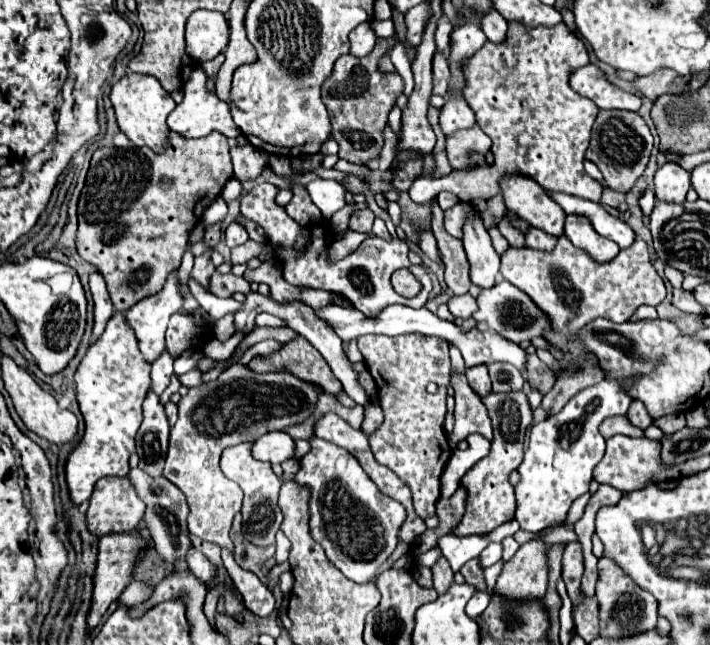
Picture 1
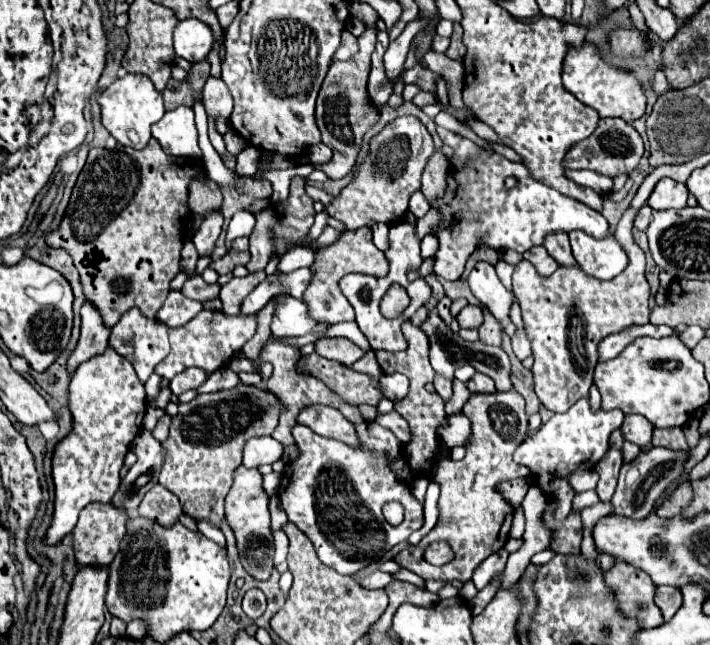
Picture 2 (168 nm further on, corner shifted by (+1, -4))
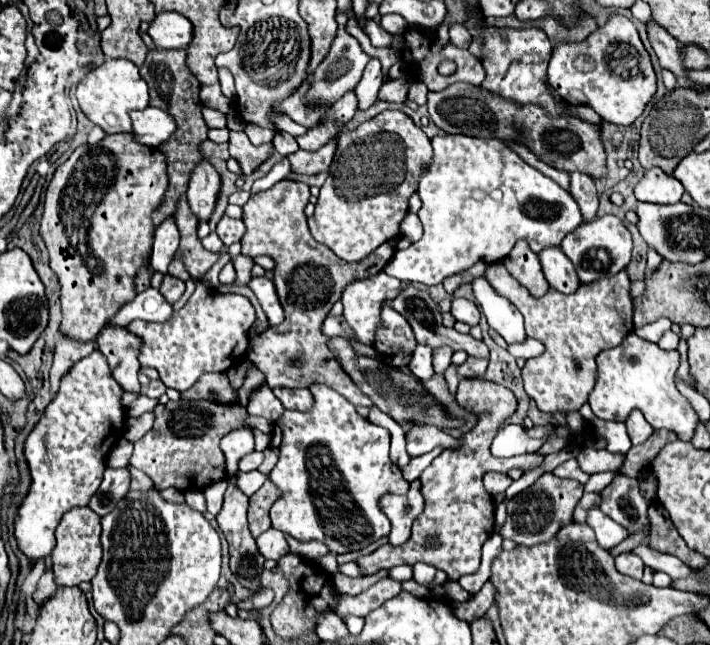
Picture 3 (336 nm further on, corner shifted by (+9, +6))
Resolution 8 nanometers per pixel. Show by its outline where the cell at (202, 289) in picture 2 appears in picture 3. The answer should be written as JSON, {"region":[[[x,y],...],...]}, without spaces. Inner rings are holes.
{"region":[[[165,274],[165,276],[163,276],[163,284],[159,286],[159,292],[163,294],[163,298],[169,300],[169,304],[173,304],[173,302],[177,302],[177,300],[181,298],[181,294],[185,292],[185,284],[183,284],[181,280]]]}

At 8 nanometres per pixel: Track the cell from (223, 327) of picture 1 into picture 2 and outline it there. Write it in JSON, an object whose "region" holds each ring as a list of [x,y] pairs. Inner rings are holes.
{"region":[[[261,270],[261,272],[253,272],[253,274],[247,274],[245,278],[231,278],[219,292],[219,298],[223,302],[223,312],[227,316],[235,316],[239,314],[239,306],[243,302],[243,298],[257,286],[261,284],[263,280],[267,278],[267,274]]]}

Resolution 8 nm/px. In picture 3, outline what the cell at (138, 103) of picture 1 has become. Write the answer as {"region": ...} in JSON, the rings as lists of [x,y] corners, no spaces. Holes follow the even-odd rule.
{"region":[[[105,60],[101,66],[93,68],[77,86],[77,100],[83,114],[107,134],[131,132],[131,110],[145,110],[149,104],[147,82],[139,76],[139,70],[129,60]]]}

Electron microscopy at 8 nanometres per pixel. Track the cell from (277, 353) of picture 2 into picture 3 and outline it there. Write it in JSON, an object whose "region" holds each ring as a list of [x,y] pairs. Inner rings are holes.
{"region":[[[281,180],[269,190],[253,194],[243,206],[243,222],[247,226],[247,232],[241,240],[243,254],[265,254],[273,258],[273,284],[285,310],[285,320],[279,326],[269,326],[263,334],[251,340],[247,356],[265,374],[269,388],[309,388],[311,384],[319,382],[339,392],[353,406],[371,408],[373,402],[365,394],[361,394],[355,382],[345,374],[345,370],[341,370],[337,356],[329,348],[331,338],[321,332],[321,326],[333,304],[341,298],[345,286],[349,286],[349,282],[379,274],[393,256],[393,248],[389,244],[381,244],[361,262],[345,262],[337,258],[325,244],[319,244],[311,236],[307,218],[303,214],[307,202],[307,184]],[[291,356],[299,356],[301,364],[291,364]]]}

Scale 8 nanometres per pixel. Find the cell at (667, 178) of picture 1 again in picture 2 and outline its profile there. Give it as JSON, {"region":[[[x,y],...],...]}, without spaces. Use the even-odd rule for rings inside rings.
{"region":[[[661,178],[647,200],[653,210],[667,210],[667,208],[685,208],[687,204],[687,186],[675,182],[671,178]]]}

